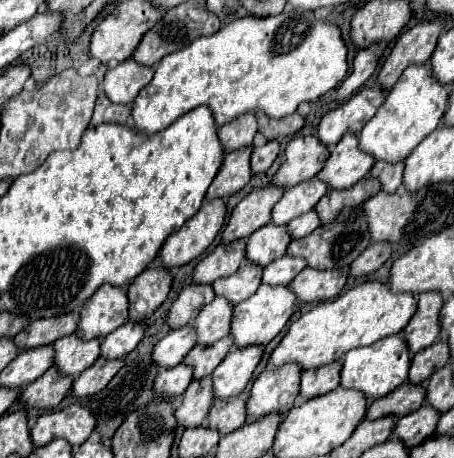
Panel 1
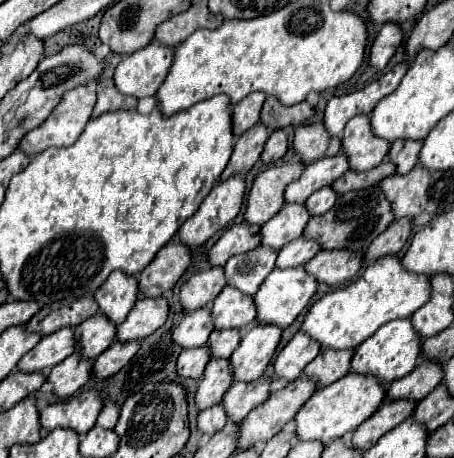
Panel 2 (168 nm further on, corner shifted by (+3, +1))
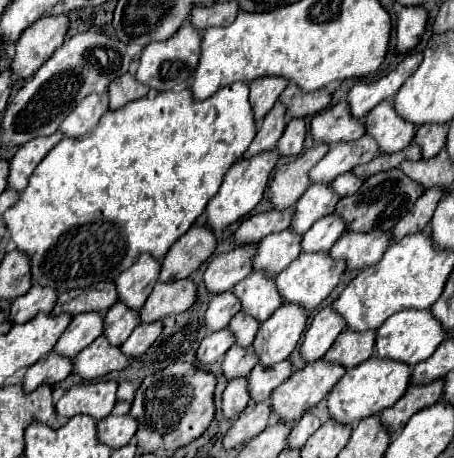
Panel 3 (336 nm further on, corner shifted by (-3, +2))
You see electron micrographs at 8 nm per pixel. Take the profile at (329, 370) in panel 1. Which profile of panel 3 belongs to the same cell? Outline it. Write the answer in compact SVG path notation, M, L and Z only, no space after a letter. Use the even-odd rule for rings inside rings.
M344 330L330 346L324 360L342 364L346 368L358 366L360 362L368 360L374 354L374 340L376 340L374 330L366 330L366 332Z

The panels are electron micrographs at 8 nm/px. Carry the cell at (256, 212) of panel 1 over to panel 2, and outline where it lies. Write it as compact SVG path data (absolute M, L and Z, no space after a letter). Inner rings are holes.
M290 163L262 171L250 187L248 203L244 211L244 223L262 225L268 219L272 219L284 205L284 197L282 197L284 189L300 177L302 169L304 165Z

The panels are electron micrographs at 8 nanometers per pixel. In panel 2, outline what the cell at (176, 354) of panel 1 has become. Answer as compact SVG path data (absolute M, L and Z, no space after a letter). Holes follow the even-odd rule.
M208 307L196 309L186 313L186 317L180 321L178 327L172 331L172 341L180 349L192 349L192 347L202 347L208 341L208 335L212 331L212 319Z

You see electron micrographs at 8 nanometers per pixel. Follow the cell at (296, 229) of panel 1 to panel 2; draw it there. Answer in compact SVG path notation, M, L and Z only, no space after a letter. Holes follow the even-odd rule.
M324 187L320 191L316 191L304 205L308 209L308 215L314 217L314 215L322 215L326 213L336 201L336 193L332 191L332 187Z

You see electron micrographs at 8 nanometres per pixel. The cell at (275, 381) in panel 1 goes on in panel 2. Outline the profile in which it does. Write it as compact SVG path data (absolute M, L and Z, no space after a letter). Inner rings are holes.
M296 333L274 361L274 373L286 383L296 381L304 367L318 355L320 347L304 333Z

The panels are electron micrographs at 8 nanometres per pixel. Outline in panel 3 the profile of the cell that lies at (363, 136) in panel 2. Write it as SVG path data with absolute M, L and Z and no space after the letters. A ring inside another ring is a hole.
M394 100L380 102L368 116L366 116L366 132L376 138L380 144L380 152L392 154L404 150L408 144L412 144L416 126L410 126L410 122L402 122L394 110Z

